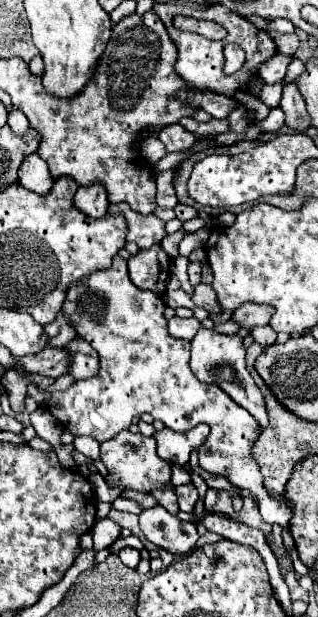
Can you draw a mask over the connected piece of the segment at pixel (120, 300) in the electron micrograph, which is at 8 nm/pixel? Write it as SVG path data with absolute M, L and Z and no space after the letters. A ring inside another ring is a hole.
M116 256L112 262L112 268L100 270L84 278L82 282L74 282L66 292L64 302L64 314L74 324L80 338L92 344L92 348L100 354L100 374L96 378L78 380L72 388L64 392L54 392L48 408L50 412L64 424L66 430L70 430L74 436L92 436L98 442L106 442L114 438L120 430L128 428L132 424L134 416L140 416L142 412L152 414L154 420L160 420L166 428L176 432L186 432L192 426L204 422L210 426L210 434L207 440L198 449L199 465L212 472L212 474L224 474L228 476L236 486L248 490L256 500L262 518L268 524L280 524L288 526L290 512L280 504L268 498L262 478L260 478L260 466L256 466L256 458L252 458L252 446L258 438L258 422L254 416L248 414L242 406L232 402L224 390L218 386L208 386L194 378L188 362L190 362L190 342L188 340L172 338L166 330L166 318L164 318L166 304L160 296L156 296L150 290L140 290L132 286L128 278L128 264L124 258Z

